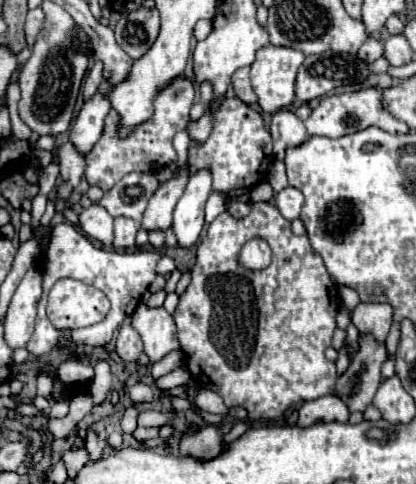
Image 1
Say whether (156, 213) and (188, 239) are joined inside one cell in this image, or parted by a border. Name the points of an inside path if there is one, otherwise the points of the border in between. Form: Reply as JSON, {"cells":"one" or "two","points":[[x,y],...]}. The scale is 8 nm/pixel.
{"cells":"two","points":[[172,227],[172,215],[175,206],[183,195],[191,174]]}

